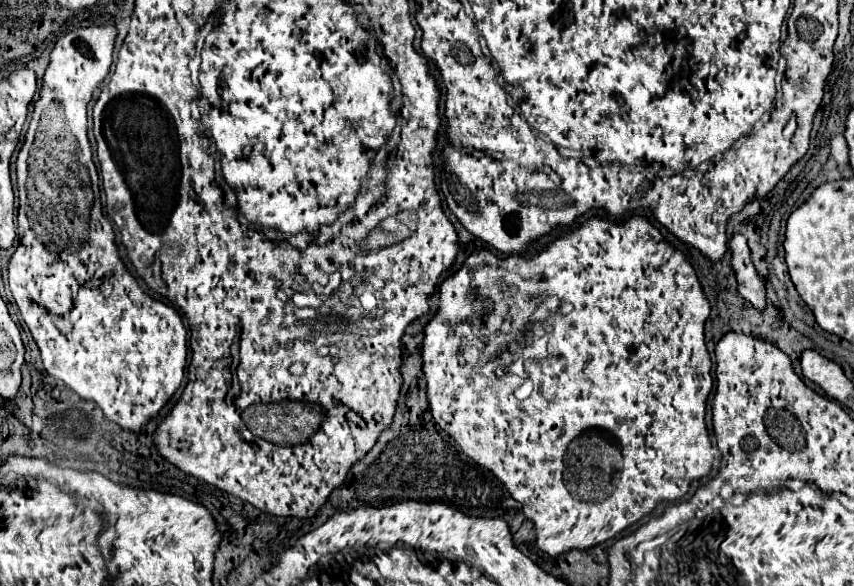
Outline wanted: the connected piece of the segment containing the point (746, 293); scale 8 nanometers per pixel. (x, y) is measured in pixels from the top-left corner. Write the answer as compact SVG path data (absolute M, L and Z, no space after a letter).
M738 233L732 235L730 251L732 251L730 267L732 267L732 271L736 275L736 281L738 281L738 293L746 301L750 301L756 309L764 309L766 291L764 291L764 283L756 275L754 265L750 261L750 249L746 245L746 237L738 235Z

